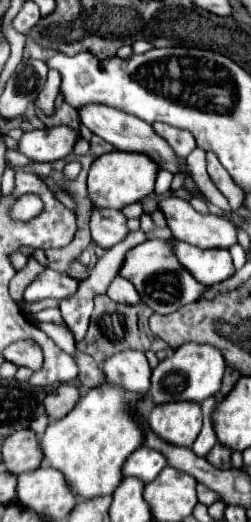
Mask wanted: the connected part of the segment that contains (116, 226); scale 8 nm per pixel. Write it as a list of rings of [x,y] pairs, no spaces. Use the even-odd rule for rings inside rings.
[[[93,209],[89,227],[93,241],[103,249],[117,245],[129,235],[125,215],[115,209]]]

